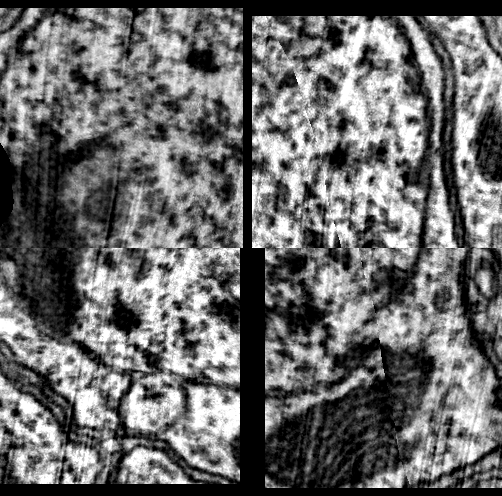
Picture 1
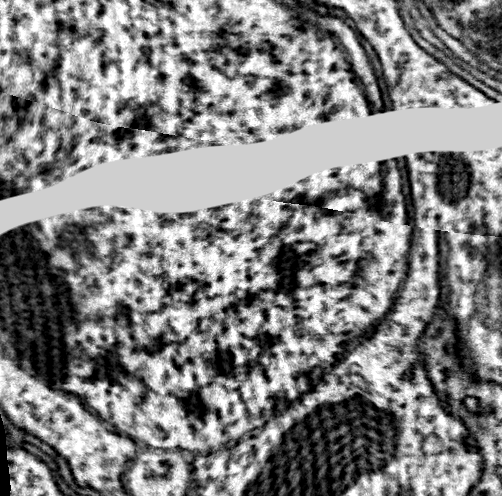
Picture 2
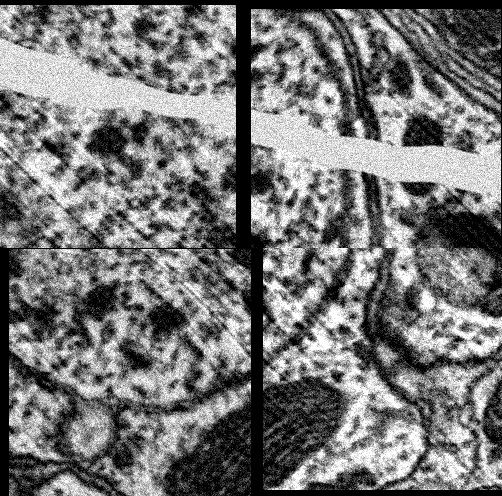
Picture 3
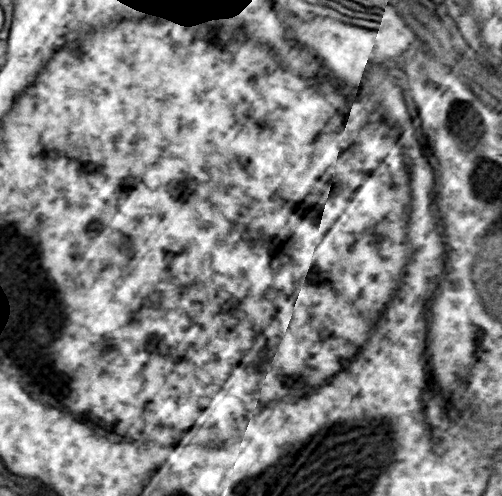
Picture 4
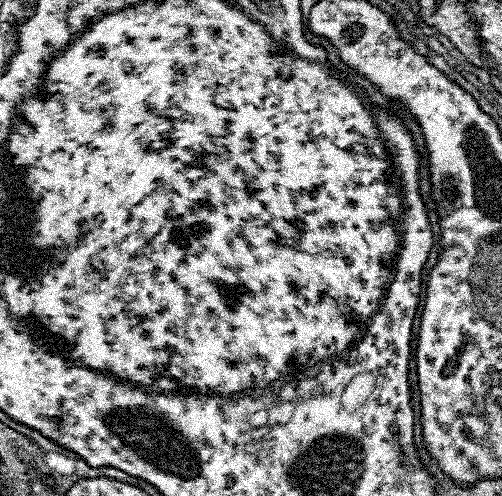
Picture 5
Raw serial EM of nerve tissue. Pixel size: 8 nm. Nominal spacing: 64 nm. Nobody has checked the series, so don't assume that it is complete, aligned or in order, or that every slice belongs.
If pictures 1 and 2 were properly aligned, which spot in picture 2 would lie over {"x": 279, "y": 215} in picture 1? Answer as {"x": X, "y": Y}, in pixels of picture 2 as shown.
{"x": 250, "y": 239}

